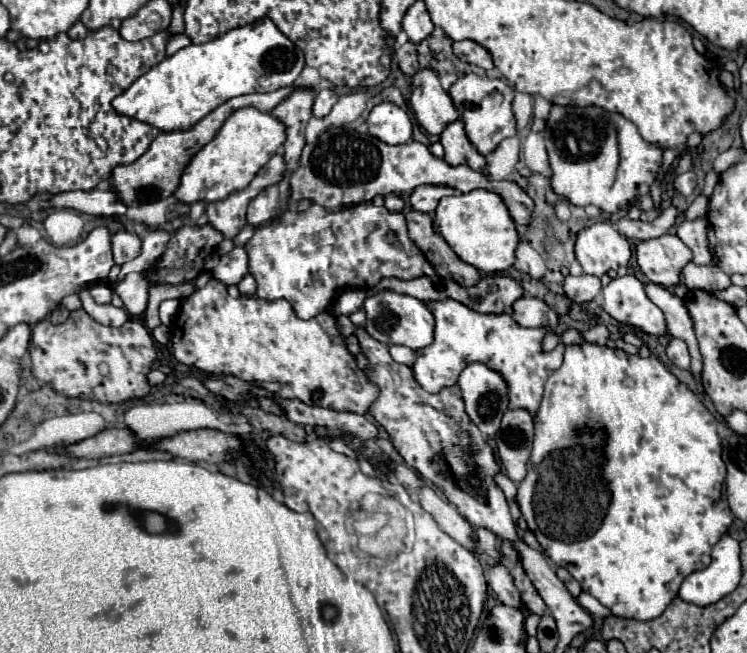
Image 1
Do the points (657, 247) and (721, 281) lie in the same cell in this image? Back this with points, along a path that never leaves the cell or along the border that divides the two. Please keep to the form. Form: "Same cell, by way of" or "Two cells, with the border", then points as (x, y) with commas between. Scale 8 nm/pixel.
Two cells, with the border (682, 280), (682, 268), (685, 268), (685, 265), (688, 264), (688, 262), (693, 261)

